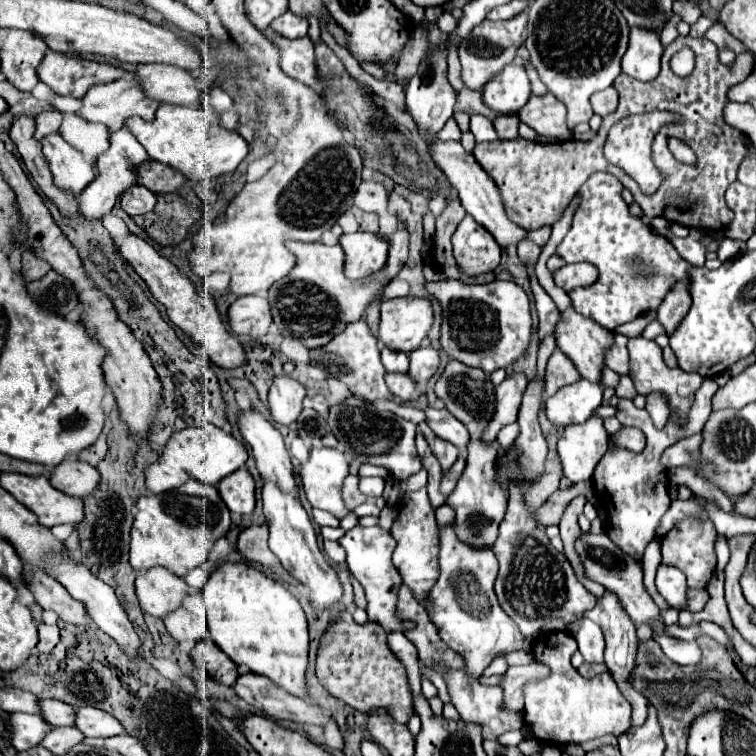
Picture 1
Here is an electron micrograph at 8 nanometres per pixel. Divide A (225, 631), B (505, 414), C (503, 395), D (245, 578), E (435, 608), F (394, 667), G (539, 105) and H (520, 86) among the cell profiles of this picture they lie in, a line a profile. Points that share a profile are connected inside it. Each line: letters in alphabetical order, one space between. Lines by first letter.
A D
B C
E
F
G
H

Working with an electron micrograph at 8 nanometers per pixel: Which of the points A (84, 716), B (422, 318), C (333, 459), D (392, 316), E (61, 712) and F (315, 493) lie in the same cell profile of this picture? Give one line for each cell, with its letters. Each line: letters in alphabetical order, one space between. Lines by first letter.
A
B D
C F
E

